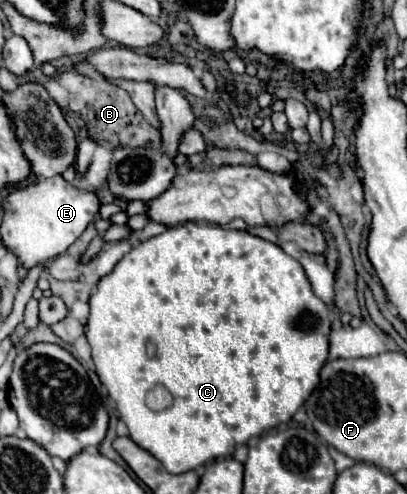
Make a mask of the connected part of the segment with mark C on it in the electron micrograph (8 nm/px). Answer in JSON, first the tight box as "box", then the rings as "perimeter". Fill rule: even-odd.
{"box":[85,222,331,474],"perimeter":[[[187,222],[187,224],[175,226],[175,228],[167,228],[163,234],[157,234],[149,240],[139,242],[137,246],[131,248],[131,252],[127,252],[117,262],[117,266],[113,268],[111,274],[107,274],[99,280],[97,292],[89,298],[89,306],[91,306],[91,312],[89,312],[89,318],[85,324],[85,336],[91,346],[91,358],[95,364],[95,372],[99,376],[101,384],[109,390],[109,396],[115,400],[121,420],[129,428],[129,438],[137,446],[141,446],[143,450],[153,454],[163,464],[163,468],[171,474],[183,474],[183,472],[195,470],[197,466],[213,460],[213,458],[231,456],[233,448],[237,444],[245,444],[249,438],[259,436],[261,432],[265,432],[281,422],[289,422],[291,416],[307,400],[311,390],[319,384],[319,370],[325,364],[327,352],[329,352],[329,332],[331,332],[329,310],[327,310],[325,302],[313,294],[313,290],[309,292],[309,280],[303,272],[303,266],[295,258],[285,254],[277,244],[271,244],[249,232],[221,228],[217,224]],[[149,340],[153,344],[157,344],[159,356],[151,358],[145,352],[145,344]],[[161,378],[163,378],[163,386],[169,388],[175,402],[167,410],[153,412],[145,406],[145,394],[155,384],[159,384]]]}

